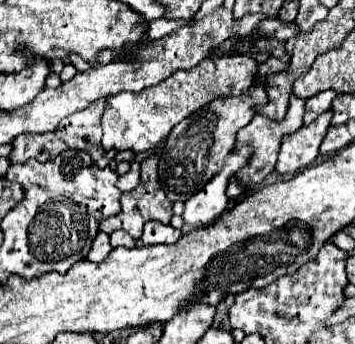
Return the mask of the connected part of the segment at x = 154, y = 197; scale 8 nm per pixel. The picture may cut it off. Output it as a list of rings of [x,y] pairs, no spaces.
[[[161,153],[157,155],[151,155],[147,157],[143,163],[141,163],[141,183],[129,191],[129,193],[123,193],[121,195],[121,211],[109,219],[103,219],[101,221],[101,231],[103,233],[113,233],[115,229],[123,229],[127,231],[133,239],[139,239],[141,233],[143,233],[143,225],[147,221],[161,221],[161,223],[169,223],[171,221],[171,215],[173,215],[173,203],[165,197],[165,193],[161,191],[161,183],[159,183],[159,177],[157,177],[157,163],[161,159]]]

